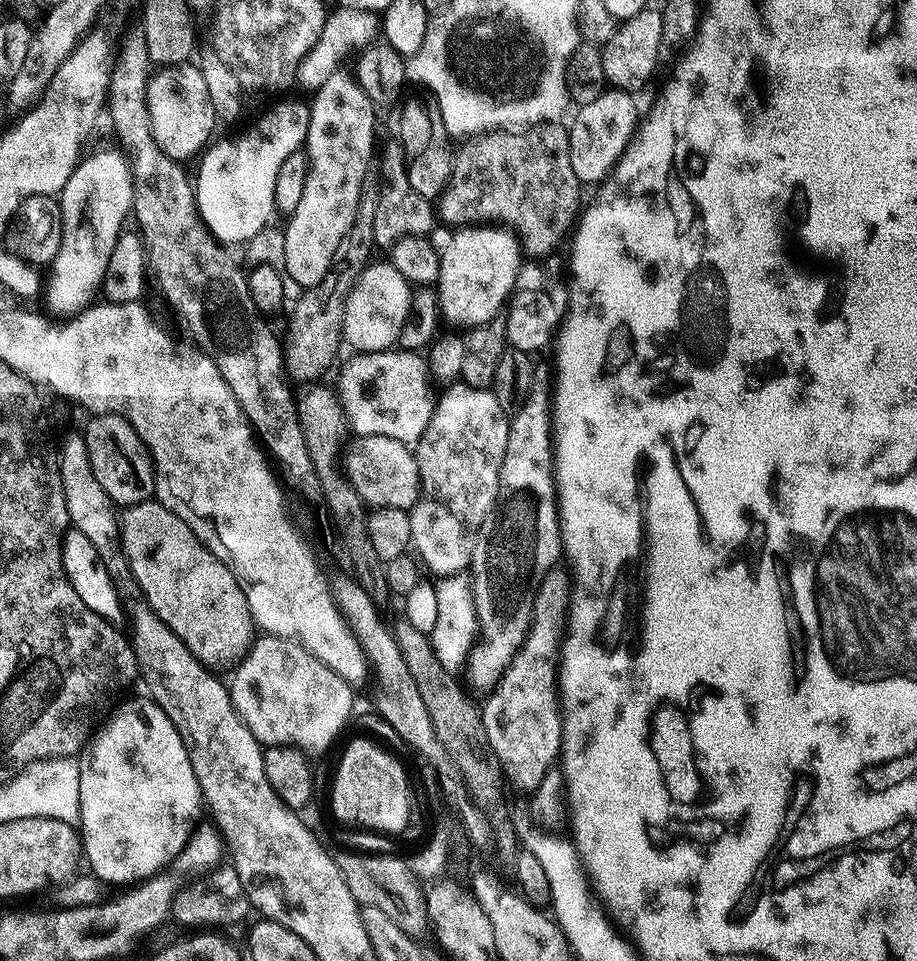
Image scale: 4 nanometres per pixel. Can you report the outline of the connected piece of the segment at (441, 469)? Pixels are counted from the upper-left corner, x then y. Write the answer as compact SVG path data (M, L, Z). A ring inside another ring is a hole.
M463 382L453 383L445 388L448 389L445 390L444 397L439 397L436 412L426 426L422 438L414 445L422 495L408 512L411 547L419 563L427 571L429 568L436 578L463 573L471 565L478 530L496 505L510 423L509 413L504 412L502 406L498 406L498 398L489 389L471 388Z

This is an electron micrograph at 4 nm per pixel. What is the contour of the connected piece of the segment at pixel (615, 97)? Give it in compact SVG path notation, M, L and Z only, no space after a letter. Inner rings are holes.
M605 90L601 96L594 98L594 102L579 105L577 112L580 113L577 114L576 121L568 128L568 141L570 142L570 166L574 166L574 174L580 179L581 185L593 184L596 186L607 180L612 174L612 169L627 150L628 143L636 135L638 116L636 120L636 104L632 100L635 99L629 93Z

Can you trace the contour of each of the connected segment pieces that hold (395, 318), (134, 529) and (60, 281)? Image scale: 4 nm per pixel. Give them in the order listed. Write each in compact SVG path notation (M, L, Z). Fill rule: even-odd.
M377 262L368 264L366 275L357 278L345 302L343 339L348 344L352 343L357 353L391 349L399 341L402 326L408 320L408 311L412 309L413 289L410 283L391 263L384 266Z
M155 499L140 504L127 505L118 516L118 547L123 563L128 563L147 607L172 633L195 654L205 666L214 662L232 660L236 662L247 653L254 643L252 611L248 609L248 598L241 581L237 580L228 565L218 562L212 549L203 544L166 505Z
M119 147L116 148L100 148L97 152L90 153L89 156L87 153L76 165L66 186L58 194L62 210L62 246L54 261L56 270L48 294L49 306L56 312L64 312L56 314L75 314L93 303L92 295L97 295L104 281L110 254L113 253L120 234L125 231L124 219L133 211L135 184L130 160Z

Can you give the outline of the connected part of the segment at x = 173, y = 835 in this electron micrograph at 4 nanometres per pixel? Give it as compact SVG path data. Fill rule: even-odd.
M151 698L145 700L128 700L117 703L114 711L95 729L94 735L86 745L86 751L79 757L80 765L80 823L78 825L79 835L82 837L82 856L90 867L91 875L97 880L108 884L120 884L119 886L131 886L139 881L155 876L162 868L167 868L174 857L184 848L188 835L198 823L200 808L202 812L202 797L198 778L194 774L194 766L188 757L188 751L184 745L184 739L180 731L174 726L174 722L168 717L160 705Z

